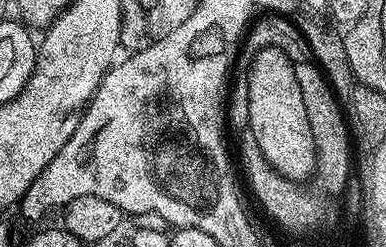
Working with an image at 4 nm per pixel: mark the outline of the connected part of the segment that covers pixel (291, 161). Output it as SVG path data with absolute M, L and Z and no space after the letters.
M263 48L247 70L250 84L247 129L254 133L255 144L262 150L272 170L296 184L309 182L317 169L317 150L303 102L306 92L300 87L298 67L277 48Z

